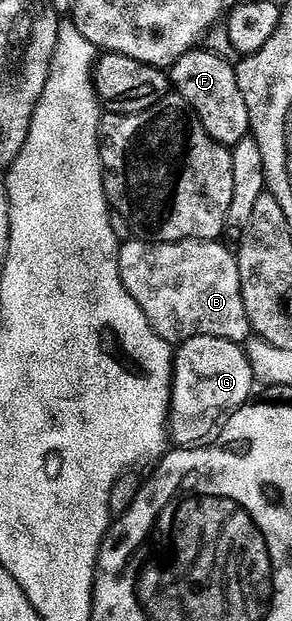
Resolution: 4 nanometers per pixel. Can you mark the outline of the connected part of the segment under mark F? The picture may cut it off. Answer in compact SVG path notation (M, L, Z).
M192 50L187 52L179 60L175 61L169 69L169 79L174 91L179 91L178 99L186 104L194 112L195 117L205 126L207 133L224 146L240 144L250 133L251 119L249 118L249 106L245 106L245 98L241 98L241 86L237 86L237 74L235 64L232 61L222 60L215 52L199 52Z

